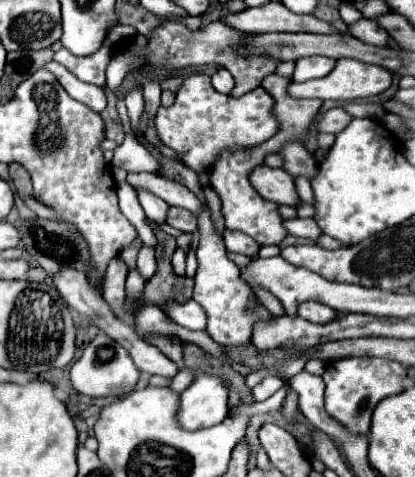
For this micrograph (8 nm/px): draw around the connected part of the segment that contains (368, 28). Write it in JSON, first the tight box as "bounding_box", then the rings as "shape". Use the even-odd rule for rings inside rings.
{"bounding_box":[349,19,389,47],"shape":[[[361,19],[353,25],[349,25],[349,31],[355,39],[375,45],[375,47],[387,47],[389,45],[389,35],[387,31],[383,31],[373,19]]]}

